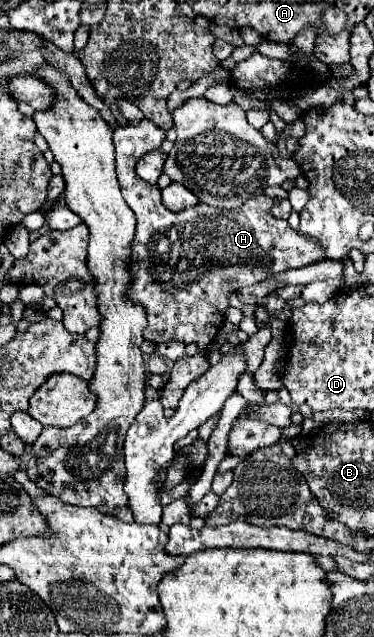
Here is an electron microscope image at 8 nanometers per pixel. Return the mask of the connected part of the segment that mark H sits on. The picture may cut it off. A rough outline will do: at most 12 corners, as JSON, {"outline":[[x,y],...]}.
{"outline":[[130,101],[114,131],[136,215],[128,297],[144,339],[206,351],[240,289],[324,261],[270,215],[178,213],[134,171],[166,133]]}

